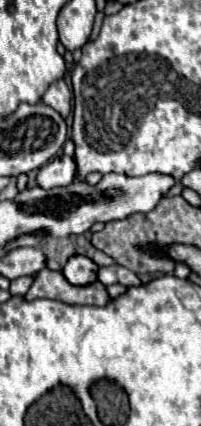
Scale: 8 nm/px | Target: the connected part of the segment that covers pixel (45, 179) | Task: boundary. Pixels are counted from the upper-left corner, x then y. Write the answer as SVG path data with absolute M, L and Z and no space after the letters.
M61 155L39 169L37 185L41 185L43 189L53 189L53 187L73 183L75 177L77 177L77 165L75 165L73 157Z

